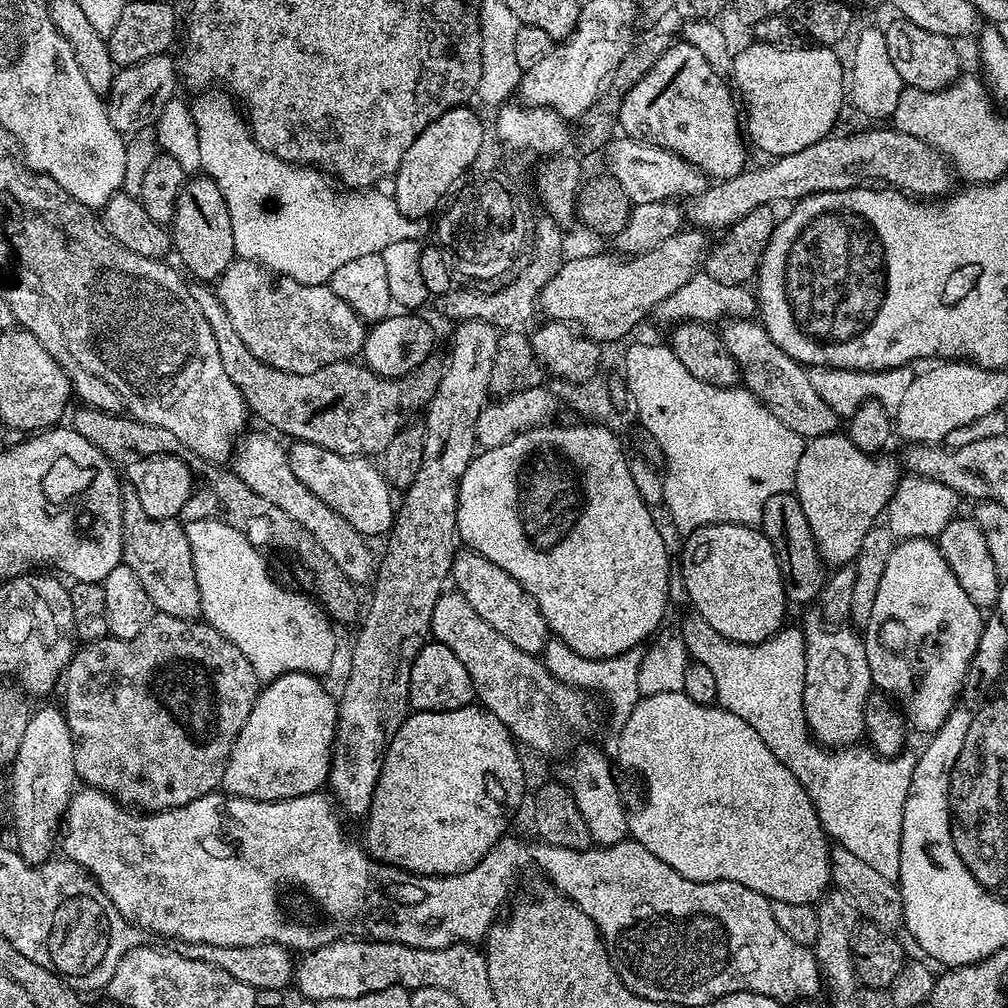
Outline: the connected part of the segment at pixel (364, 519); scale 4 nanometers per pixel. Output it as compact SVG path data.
M305 440L295 441L287 449L290 470L294 470L294 478L306 486L330 510L342 514L354 530L358 530L366 538L372 536L383 537L391 532L394 519L394 500L392 504L393 489L384 478L383 471L372 465L371 459L362 456L343 456L334 450L326 450L314 442Z

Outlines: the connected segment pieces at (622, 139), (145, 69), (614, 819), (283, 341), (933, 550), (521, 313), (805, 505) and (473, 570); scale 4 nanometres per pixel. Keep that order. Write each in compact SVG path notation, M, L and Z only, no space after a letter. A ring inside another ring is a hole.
M617 135L603 149L602 156L608 159L607 175L613 176L618 186L626 190L626 194L632 197L633 205L696 196L699 192L704 192L710 183L703 170L686 162L686 158L650 144L647 140L636 140L632 136Z
M171 55L146 58L137 64L129 64L117 71L112 79L112 88L106 93L110 122L114 122L114 130L131 134L139 128L144 128L148 123L155 121L160 112L177 95L178 64Z
M580 748L575 752L576 749L561 763L565 764L560 768L558 780L570 790L574 802L578 802L578 811L582 813L586 826L590 826L593 845L607 846L629 839L629 813L624 812L620 788L612 777L613 761L608 761L596 748Z
M237 258L220 275L218 295L222 306L226 306L226 314L230 314L230 322L234 322L234 330L238 330L238 338L242 338L242 342L246 342L246 346L250 350L250 354L254 354L254 358L266 362L271 368L286 370L290 374L314 374L314 370L322 370L322 366L330 366L339 360L355 357L363 349L366 335L365 321L360 319L360 315L349 304L342 302L342 298L338 298L338 294L334 294L334 290L328 284L303 284L289 276L281 276L273 272L271 268L265 268L264 265L258 264L254 260Z
M914 538L897 543L890 554L890 562L886 562L882 582L878 582L874 610L870 610L862 639L873 685L895 701L905 721L913 729L916 727L925 734L937 732L952 713L956 699L964 688L964 680L968 677L968 668L978 650L984 621L982 609L972 601L970 594L966 594L966 590L962 590L935 539Z
M544 216L541 219L534 226L534 239L530 246L530 255L527 257L528 265L505 288L500 288L497 292L483 292L480 288L456 286L439 297L441 310L452 319L452 322L481 320L497 330L516 330L524 326L520 324L526 323L531 318L532 311L534 313L537 311L546 282L554 278L554 274L566 259L565 233L551 218Z
M847 434L814 436L805 443L804 453L798 462L794 491L800 500L802 514L806 514L806 522L810 522L814 542L825 565L849 565L855 561L858 550L862 546L862 538L866 538L869 530L879 521L876 519L879 516L881 519L885 515L888 499L894 494L902 472L897 461L895 464L890 457L880 455L884 454L873 455L871 452L864 451Z
M464 546L452 559L450 580L451 583L456 583L453 584L455 591L460 592L462 598L470 602L470 606L474 606L478 618L486 618L486 622L490 622L490 626L494 626L494 630L498 630L502 638L510 638L510 642L514 642L518 650L540 654L543 648L545 651L549 647L548 623L542 610L538 610L538 602L534 602L531 594L517 580L510 578L510 574L506 574L502 566L494 566L490 558L482 558L471 548Z

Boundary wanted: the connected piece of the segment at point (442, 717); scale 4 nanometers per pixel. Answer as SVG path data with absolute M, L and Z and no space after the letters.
M473 702L467 704L465 708L459 708L458 710L446 710L445 712L417 712L413 711L408 717L402 722L402 726L398 730L398 734L394 734L394 738L390 742L390 746L388 747L388 752L384 756L384 765L382 766L382 770L380 771L380 777L378 778L378 786L374 790L374 798L370 802L370 810L368 811L368 815L366 817L366 823L368 825L364 828L364 840L362 839L362 847L368 855L373 856L375 860L380 860L383 864L393 864L395 868L402 869L403 872L417 872L419 876L453 876L454 874L462 874L463 872L468 872L474 866L478 866L478 862L482 862L482 858L484 855L488 853L490 849L500 839L505 836L505 834L509 831L508 823L512 820L512 815L515 814L516 811L520 808L520 803L525 803L526 800L526 792L524 796L524 764L520 761L520 752L521 749L518 747L517 741L514 739L511 732L509 732L506 726L502 726L502 722L498 722L498 718L494 718L494 714L490 714L484 707L482 707L479 703Z

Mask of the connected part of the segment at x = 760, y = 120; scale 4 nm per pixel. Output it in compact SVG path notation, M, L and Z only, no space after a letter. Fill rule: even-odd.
M749 43L733 55L730 76L736 79L751 147L753 144L758 151L765 152L765 157L779 158L825 140L835 129L832 127L840 116L840 107L846 104L846 68L832 53L835 51L828 46L790 48Z

